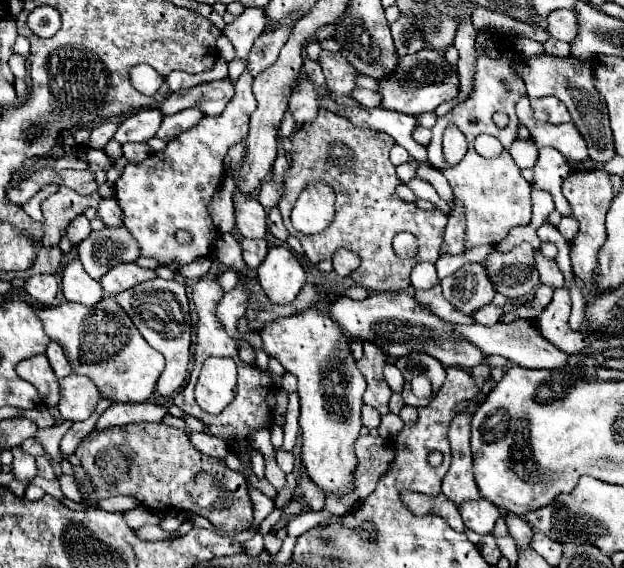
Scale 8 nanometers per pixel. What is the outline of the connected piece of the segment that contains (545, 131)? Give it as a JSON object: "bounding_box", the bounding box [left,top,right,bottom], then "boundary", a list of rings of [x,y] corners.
{"bounding_box":[517,96,587,164],"boundary":[[[523,96],[517,102],[517,116],[521,124],[525,124],[531,132],[531,140],[537,146],[553,146],[557,148],[567,160],[579,164],[587,158],[585,140],[579,136],[573,122],[567,124],[547,124],[533,118],[533,110],[529,106],[529,98]]]}

